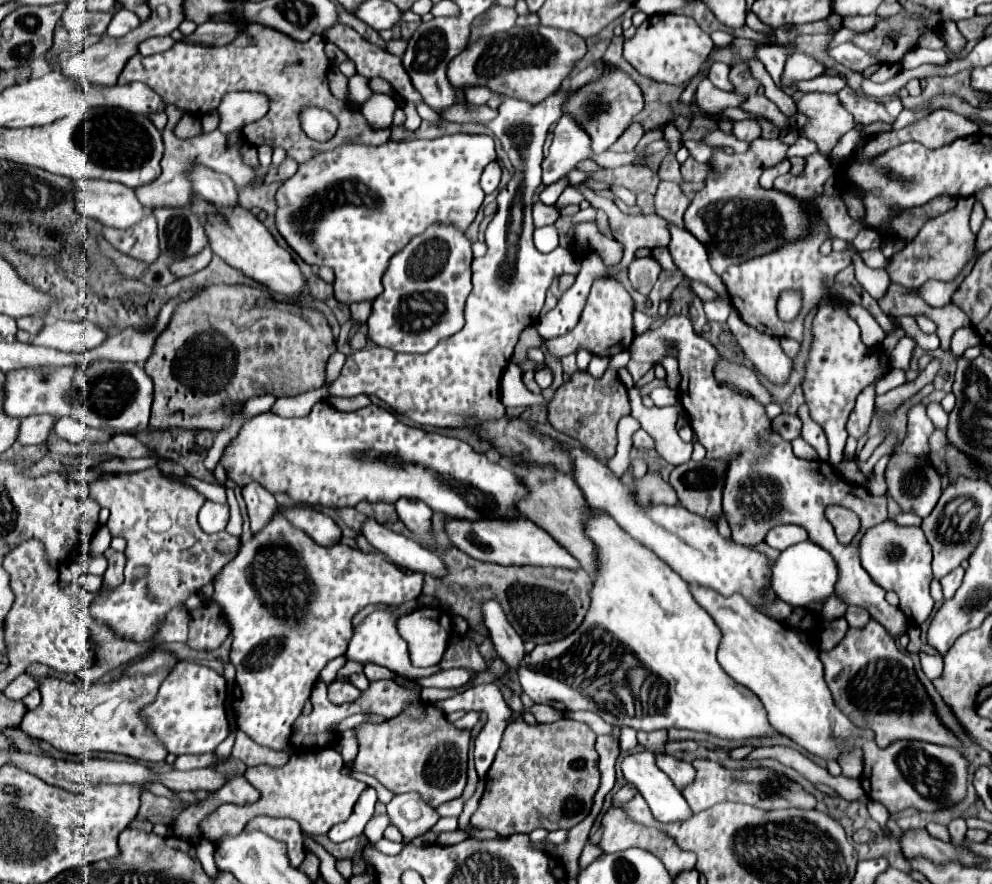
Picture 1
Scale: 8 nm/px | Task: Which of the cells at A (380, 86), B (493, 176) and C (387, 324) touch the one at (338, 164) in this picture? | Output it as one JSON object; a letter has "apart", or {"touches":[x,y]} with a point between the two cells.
{"A":"apart","B":{"touches":[482,174]},"C":{"touches":[407,244]}}

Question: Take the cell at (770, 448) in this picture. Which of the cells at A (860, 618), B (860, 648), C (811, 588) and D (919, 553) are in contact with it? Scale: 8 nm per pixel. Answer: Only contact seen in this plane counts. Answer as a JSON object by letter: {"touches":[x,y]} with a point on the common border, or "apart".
{"A":{"touches":[864,607]},"B":{"touches":[883,626]},"C":{"touches":[833,560]},"D":{"touches":[872,580]}}

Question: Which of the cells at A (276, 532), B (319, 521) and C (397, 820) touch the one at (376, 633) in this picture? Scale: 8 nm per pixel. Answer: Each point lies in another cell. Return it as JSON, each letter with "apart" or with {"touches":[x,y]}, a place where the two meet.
{"A":{"touches":[349,641]},"B":"apart","C":"apart"}

